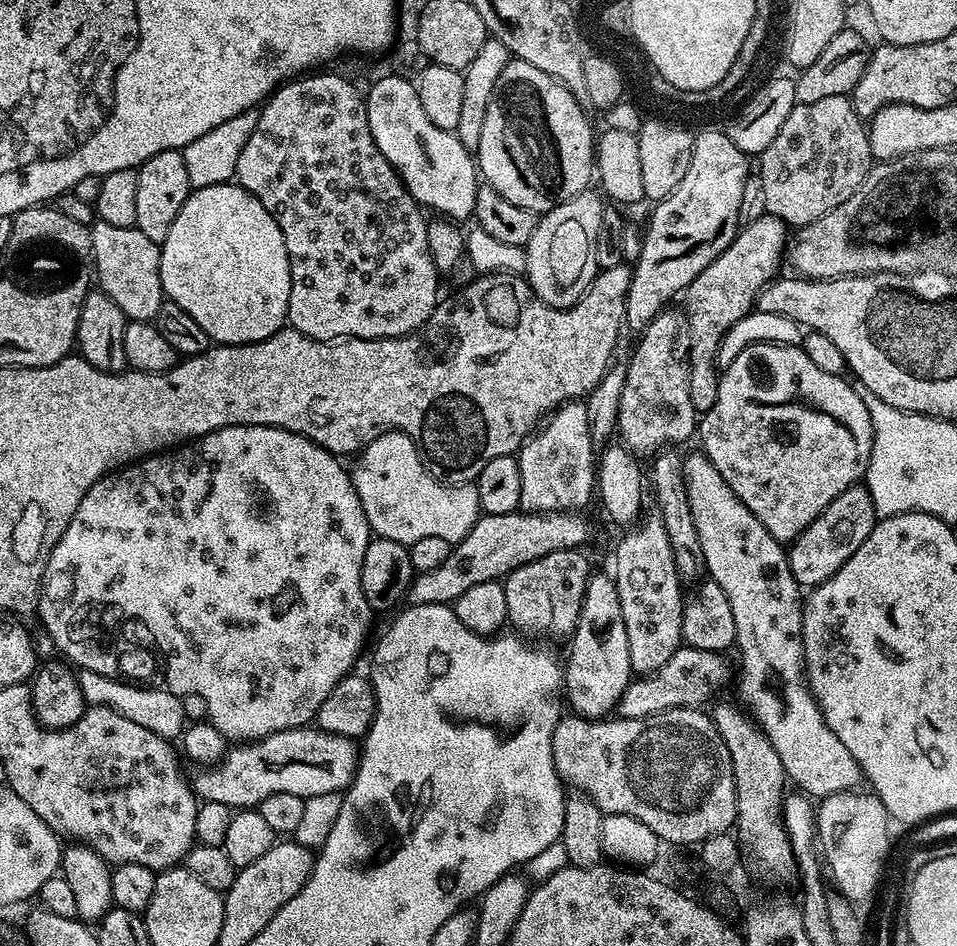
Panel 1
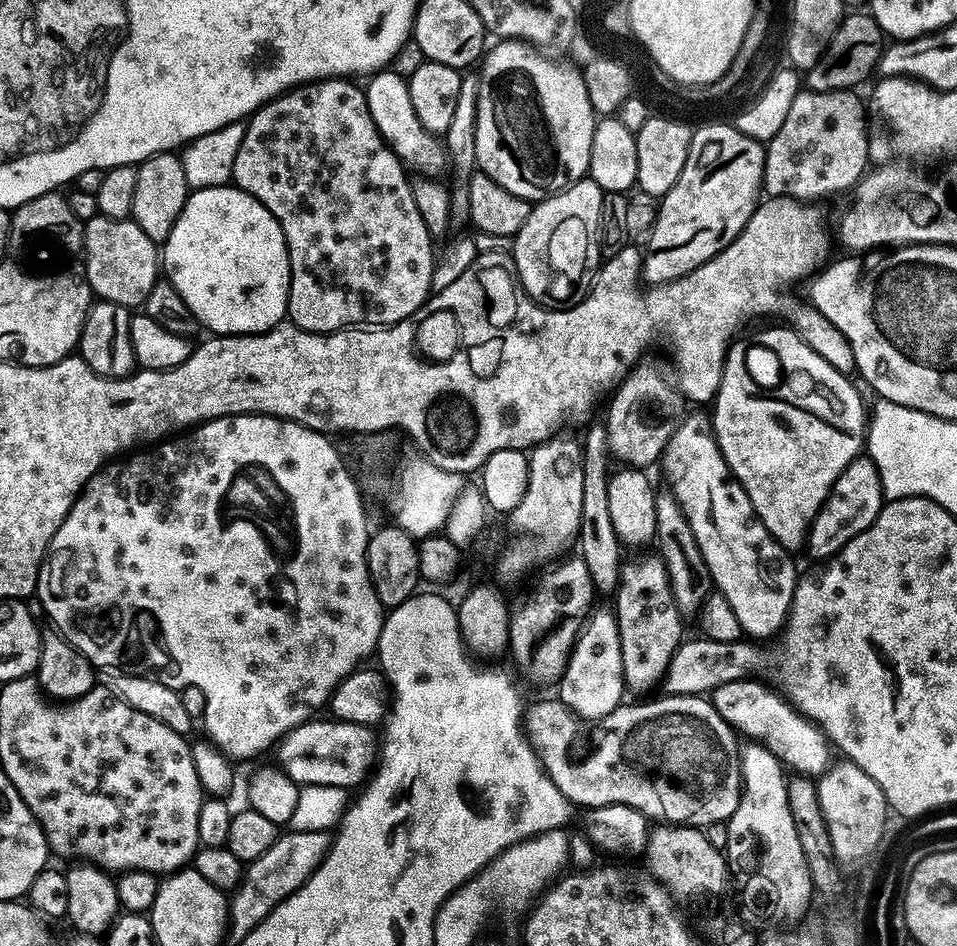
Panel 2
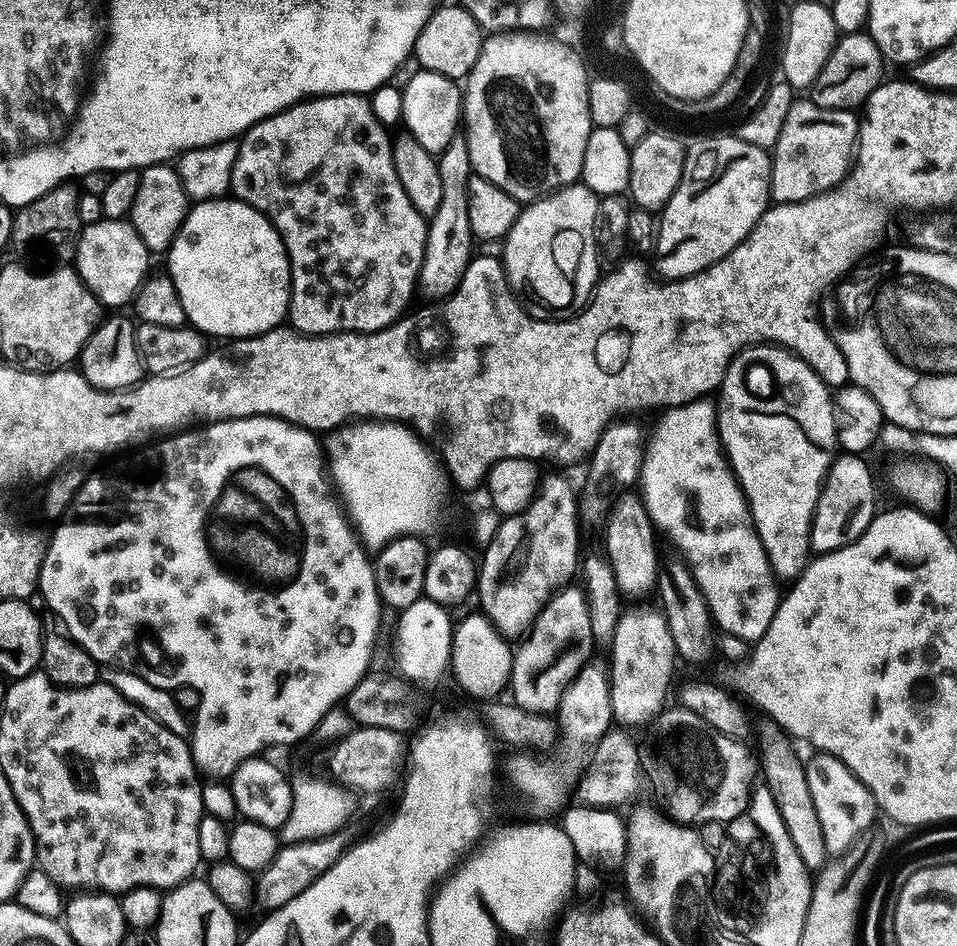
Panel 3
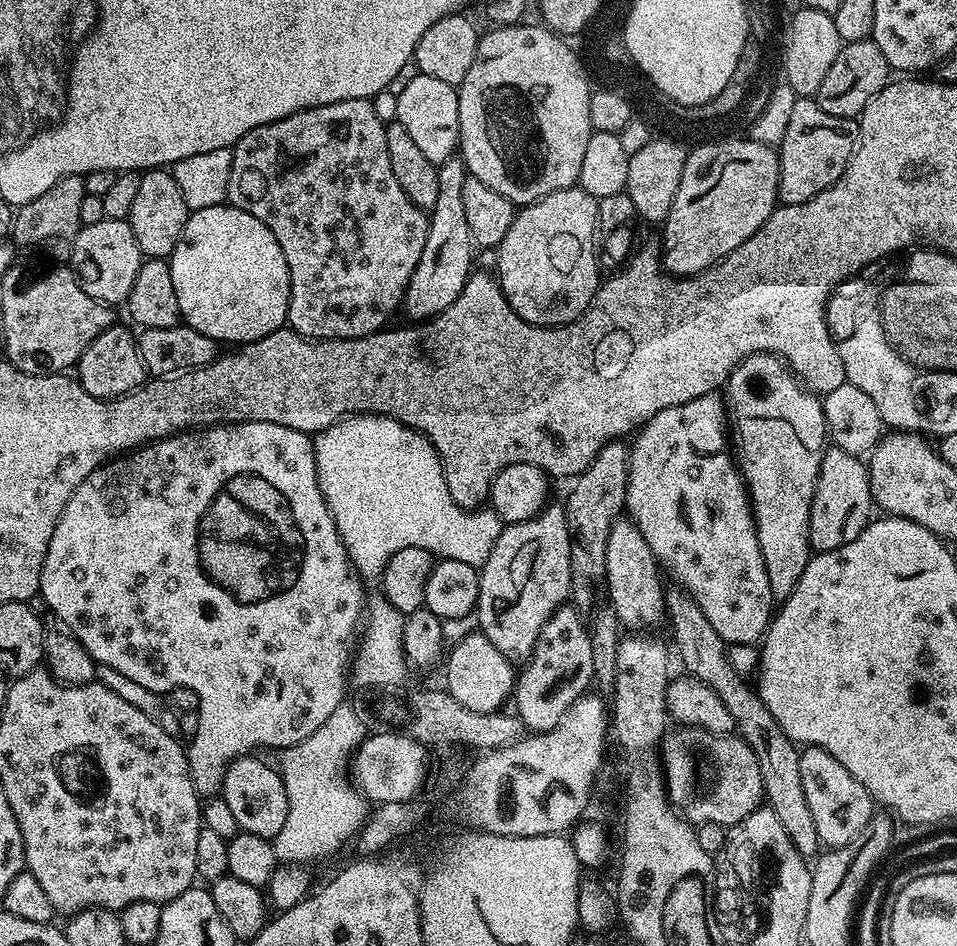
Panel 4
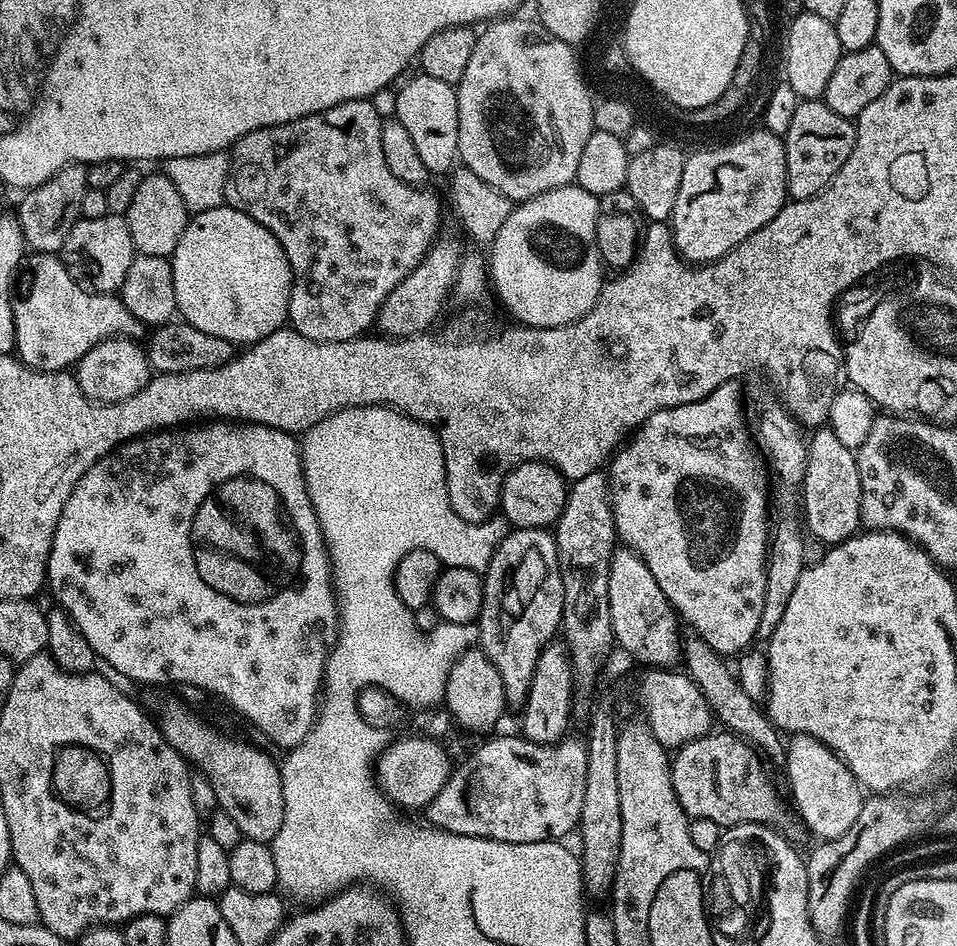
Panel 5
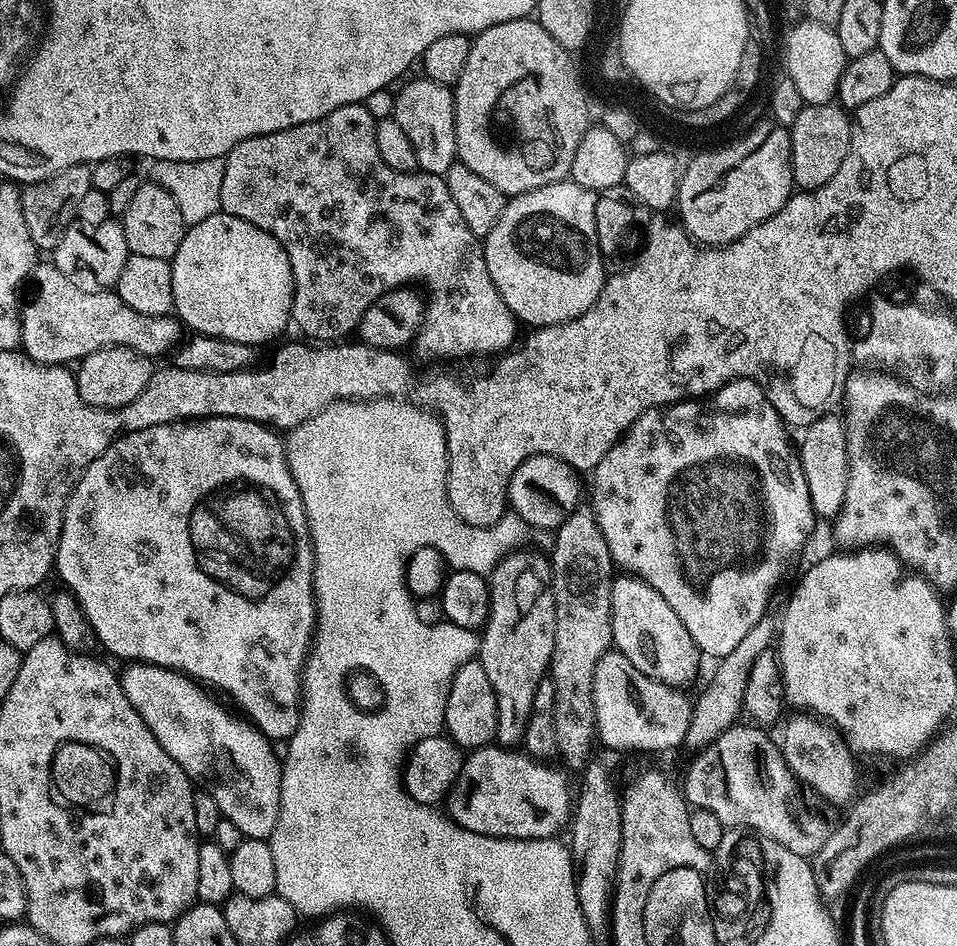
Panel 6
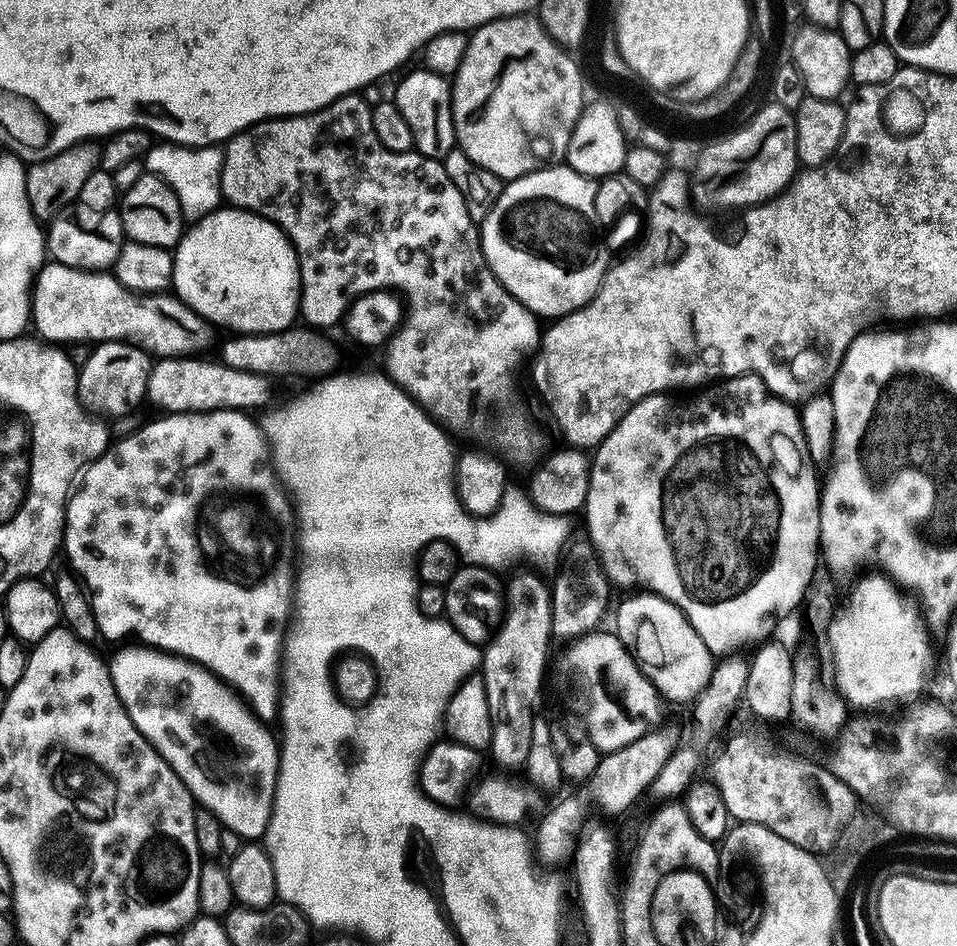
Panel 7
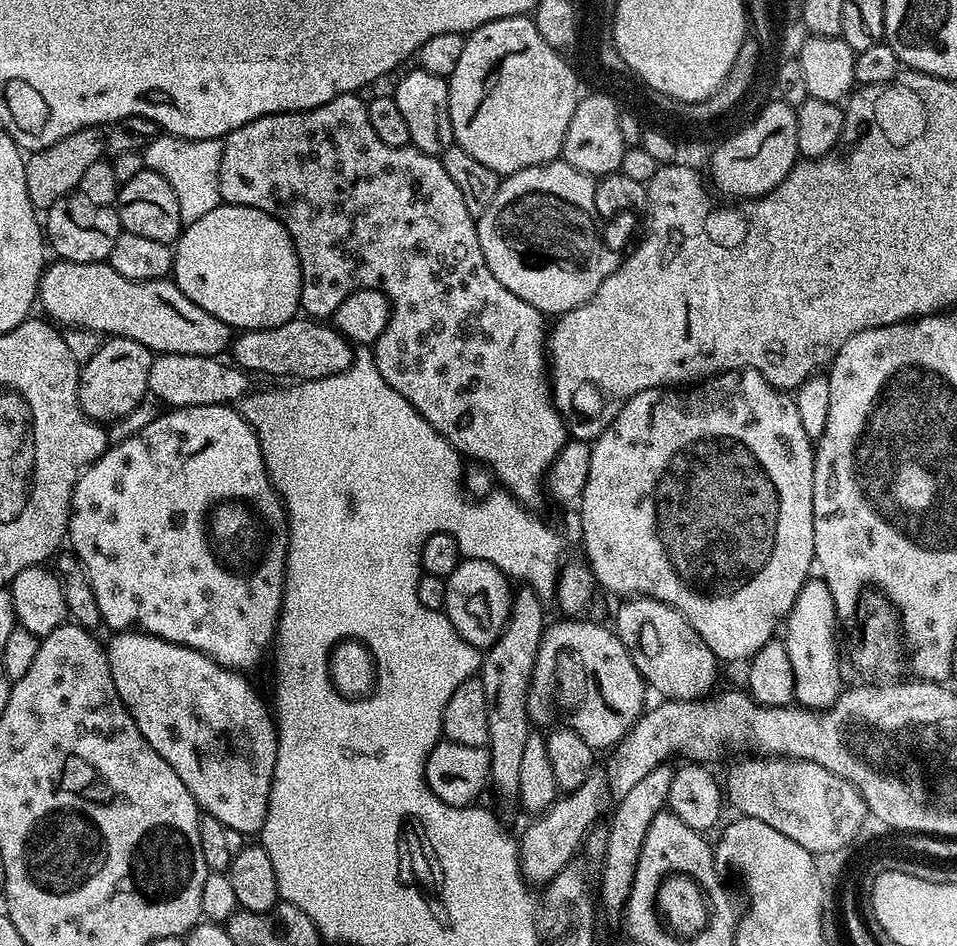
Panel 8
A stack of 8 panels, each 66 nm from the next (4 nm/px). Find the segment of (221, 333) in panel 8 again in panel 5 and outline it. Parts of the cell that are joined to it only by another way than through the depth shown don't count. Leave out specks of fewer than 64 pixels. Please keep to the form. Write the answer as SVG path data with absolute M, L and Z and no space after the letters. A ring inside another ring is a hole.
M44 254L37 260L40 261L37 262L36 269L32 272L32 285L25 290L24 296L17 295L12 301L12 317L16 335L14 352L20 363L26 365L27 368L31 368L34 372L62 372L69 366L75 365L98 342L121 334L129 338L140 338L140 335L141 337L145 335L145 325L135 320L130 310L126 310L119 295L99 290L87 292L71 276L73 273L69 265L65 264L59 255Z

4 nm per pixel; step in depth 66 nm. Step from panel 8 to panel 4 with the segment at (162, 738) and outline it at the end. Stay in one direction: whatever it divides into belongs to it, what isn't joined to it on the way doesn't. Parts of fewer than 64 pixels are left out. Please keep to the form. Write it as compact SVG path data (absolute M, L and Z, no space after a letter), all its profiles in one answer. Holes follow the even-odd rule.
M252 754L241 756L239 760L234 760L228 765L222 781L222 797L226 805L230 806L240 830L275 838L282 830L288 813L288 795L284 777L273 765L271 768L254 757Z

